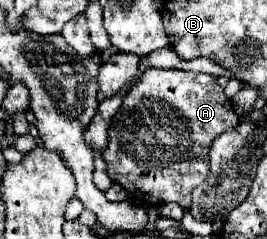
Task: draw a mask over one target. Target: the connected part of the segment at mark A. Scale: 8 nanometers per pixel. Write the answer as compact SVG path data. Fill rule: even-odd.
M148 70L124 96L120 110L114 114L108 126L108 144L104 160L108 164L108 176L114 184L120 184L136 200L158 206L176 202L182 208L192 206L192 190L204 182L208 170L208 144L222 132L232 130L239 119L232 102L210 74L196 74L184 70ZM152 148L162 150L166 156L152 156Z

